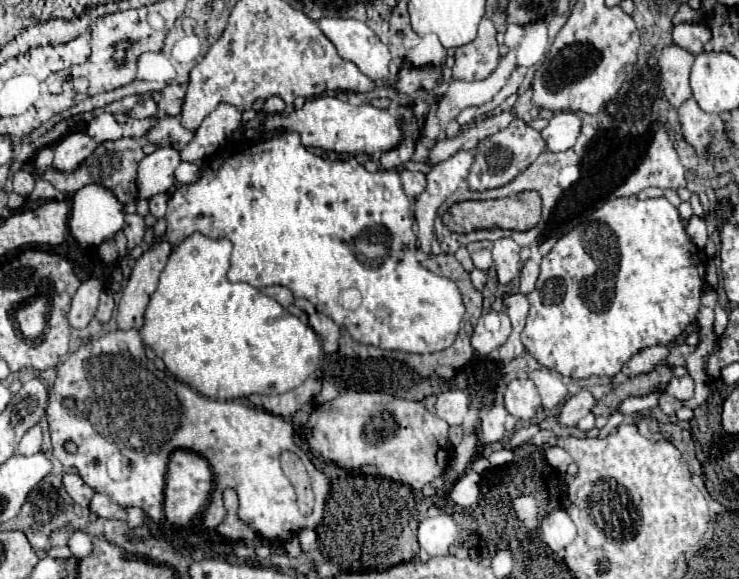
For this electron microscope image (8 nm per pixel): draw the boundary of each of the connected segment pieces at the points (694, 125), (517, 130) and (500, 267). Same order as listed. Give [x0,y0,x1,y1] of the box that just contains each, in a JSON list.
[[679,99,723,151],[467,119,545,191],[493,237,521,285]]

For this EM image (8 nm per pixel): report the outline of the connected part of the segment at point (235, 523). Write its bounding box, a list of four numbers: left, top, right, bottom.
[217,491,257,543]

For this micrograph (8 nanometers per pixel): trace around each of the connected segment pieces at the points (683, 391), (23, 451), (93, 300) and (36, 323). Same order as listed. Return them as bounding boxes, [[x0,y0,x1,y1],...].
[[667,375,695,401],[17,425,43,455],[67,278,104,329],[15,295,47,339]]

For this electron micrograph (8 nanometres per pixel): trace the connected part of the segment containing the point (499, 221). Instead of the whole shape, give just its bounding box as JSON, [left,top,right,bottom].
[443,191,541,233]

